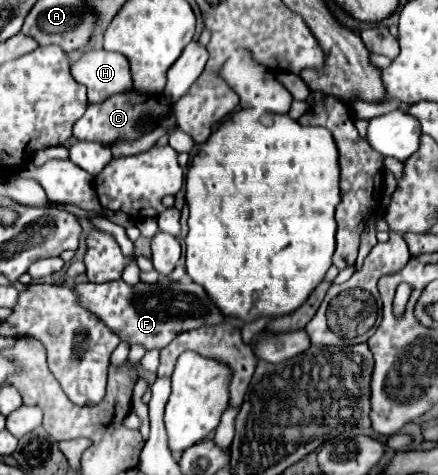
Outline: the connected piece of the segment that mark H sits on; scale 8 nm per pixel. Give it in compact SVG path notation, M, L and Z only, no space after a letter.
M104 49L84 53L80 61L72 65L72 77L88 89L90 103L102 103L116 93L132 91L128 59Z

